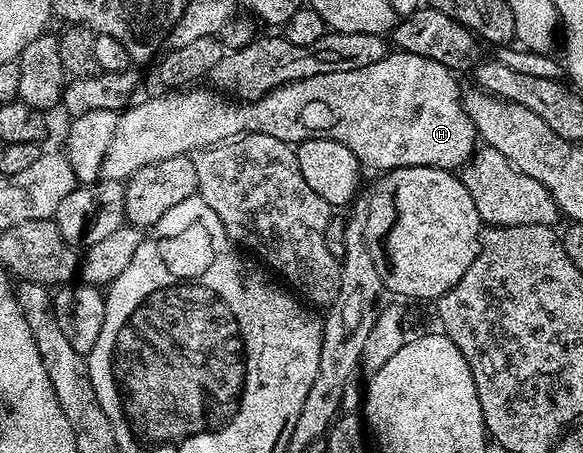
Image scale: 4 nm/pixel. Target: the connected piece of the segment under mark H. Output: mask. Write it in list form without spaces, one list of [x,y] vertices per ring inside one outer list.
[[[392,51],[389,52],[387,57],[378,59],[378,63],[370,63],[370,67],[362,67],[358,71],[334,71],[326,75],[314,75],[310,79],[302,79],[272,89],[265,97],[260,97],[256,101],[229,99],[212,87],[207,87],[208,89],[200,89],[204,87],[185,87],[179,91],[164,91],[161,97],[149,96],[148,101],[138,107],[130,107],[120,111],[90,111],[86,115],[75,118],[71,122],[73,125],[68,129],[66,156],[77,182],[124,181],[132,173],[138,171],[140,167],[146,167],[147,164],[158,163],[159,160],[170,159],[171,156],[180,154],[188,155],[193,151],[206,149],[209,145],[218,145],[222,141],[231,141],[243,137],[245,133],[261,133],[262,135],[274,135],[274,139],[282,139],[289,143],[299,143],[310,139],[334,139],[338,143],[342,143],[342,147],[349,149],[358,158],[365,170],[380,169],[379,171],[387,171],[389,169],[401,169],[402,167],[414,167],[415,165],[429,165],[435,169],[456,171],[468,162],[469,157],[472,156],[478,145],[478,134],[474,123],[468,118],[464,110],[462,89],[461,86],[456,86],[456,77],[457,74],[453,70],[447,69],[442,63],[434,63],[434,59],[426,59],[422,55],[414,55],[413,53]]]

